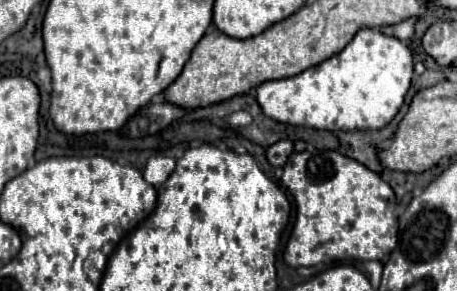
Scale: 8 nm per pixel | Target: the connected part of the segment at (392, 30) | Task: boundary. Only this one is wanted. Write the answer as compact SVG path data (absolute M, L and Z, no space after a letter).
M410 17L410 19L406 19L406 21L402 21L402 23L382 27L380 31L382 31L384 35L392 35L392 37L396 37L396 39L400 39L400 41L406 41L406 39L410 39L410 37L414 35L416 23L418 23L418 17Z

